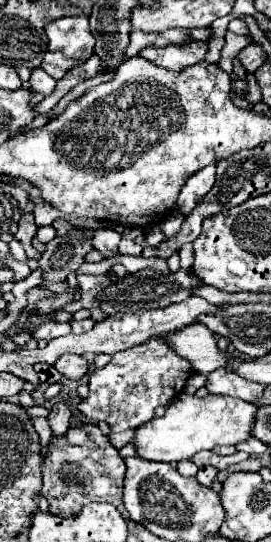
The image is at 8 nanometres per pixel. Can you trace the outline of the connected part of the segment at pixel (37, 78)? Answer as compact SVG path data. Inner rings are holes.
M38 68L38 70L34 70L32 76L30 76L30 84L32 84L32 88L34 88L36 92L48 96L48 94L52 94L52 90L54 90L54 86L56 86L56 80L50 78L42 68Z

